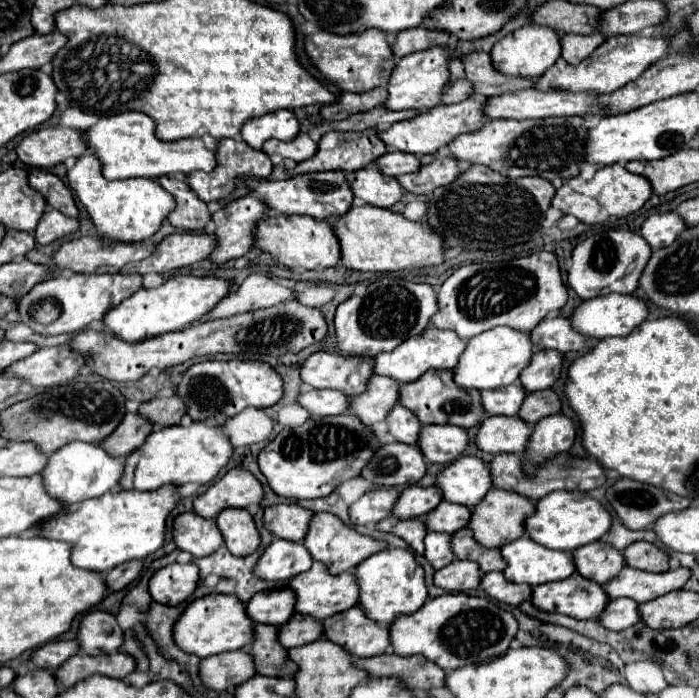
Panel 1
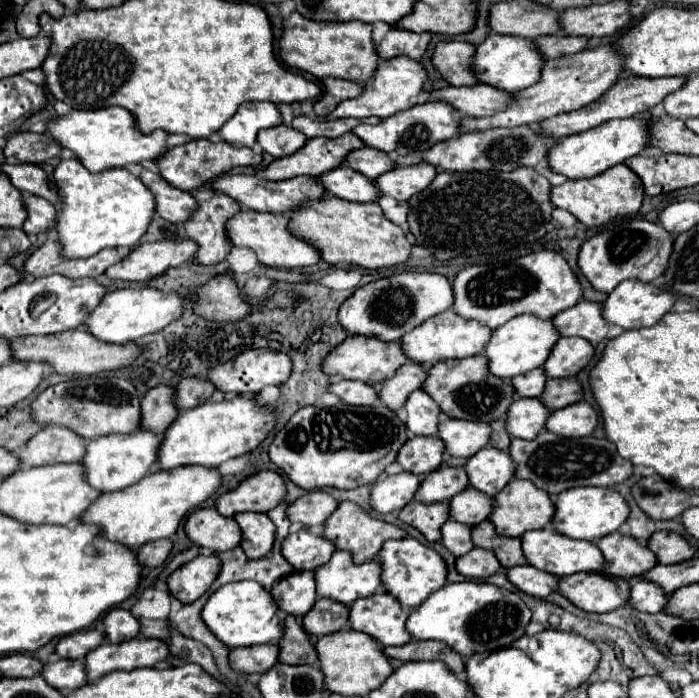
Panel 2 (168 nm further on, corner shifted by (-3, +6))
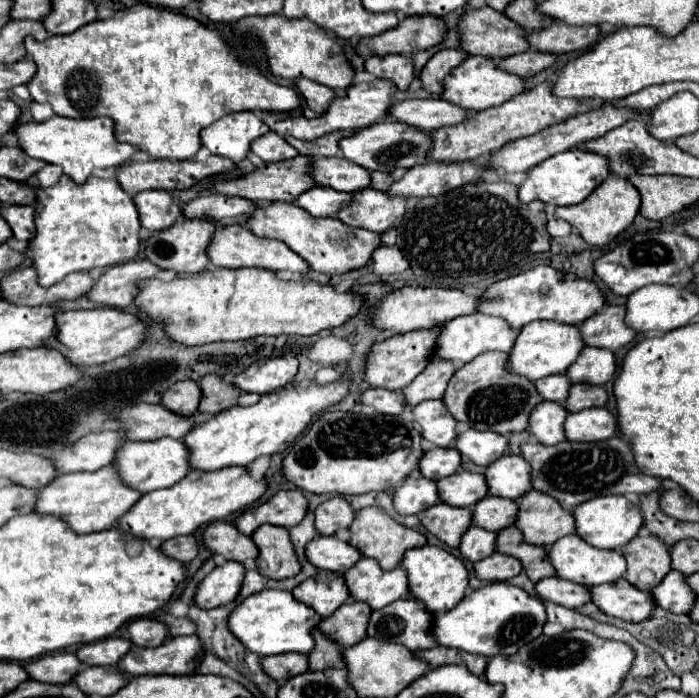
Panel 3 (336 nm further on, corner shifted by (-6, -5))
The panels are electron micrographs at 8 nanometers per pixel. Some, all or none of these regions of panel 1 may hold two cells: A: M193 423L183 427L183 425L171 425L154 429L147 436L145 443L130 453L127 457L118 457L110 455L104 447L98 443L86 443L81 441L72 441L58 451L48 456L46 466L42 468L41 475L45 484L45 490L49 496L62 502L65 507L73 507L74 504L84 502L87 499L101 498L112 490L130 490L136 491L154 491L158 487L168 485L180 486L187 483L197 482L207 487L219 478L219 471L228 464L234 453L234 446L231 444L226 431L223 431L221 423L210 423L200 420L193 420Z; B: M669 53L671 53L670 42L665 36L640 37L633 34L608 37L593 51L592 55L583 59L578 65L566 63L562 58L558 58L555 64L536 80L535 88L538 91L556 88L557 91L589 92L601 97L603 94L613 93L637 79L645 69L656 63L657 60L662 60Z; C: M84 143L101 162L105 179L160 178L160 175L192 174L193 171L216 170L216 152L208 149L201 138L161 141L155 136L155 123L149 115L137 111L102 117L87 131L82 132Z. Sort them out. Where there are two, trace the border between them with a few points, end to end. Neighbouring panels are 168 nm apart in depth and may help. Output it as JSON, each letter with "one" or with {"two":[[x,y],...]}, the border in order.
{"A":{"two":[[126,457],[122,473],[119,488]]},"B":"one","C":"one"}

